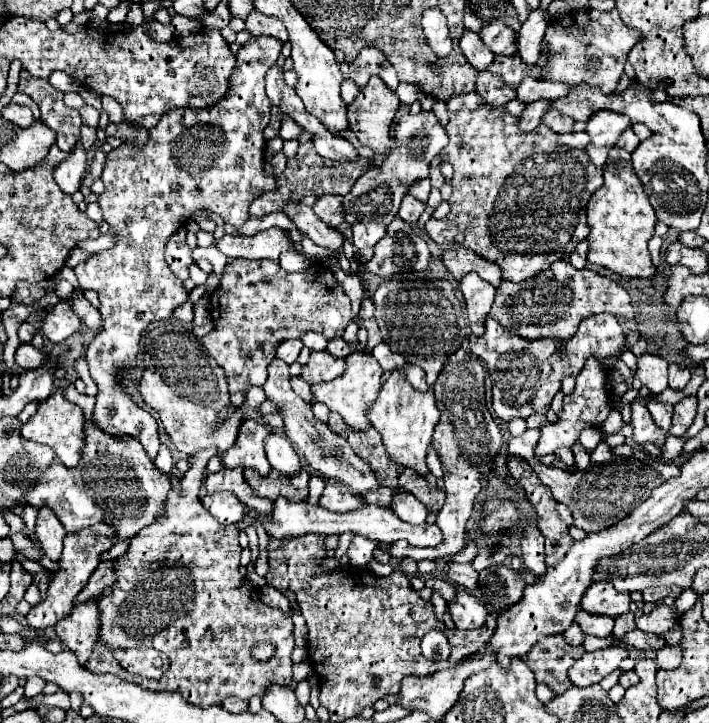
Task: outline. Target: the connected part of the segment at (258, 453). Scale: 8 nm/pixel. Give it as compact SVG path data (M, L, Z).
M244 420L238 428L238 438L234 442L232 448L228 448L226 452L218 452L222 464L226 468L256 468L260 470L262 476L266 476L270 472L270 464L266 460L264 448L262 448L262 440L266 440L268 436L268 428L254 422L254 420Z

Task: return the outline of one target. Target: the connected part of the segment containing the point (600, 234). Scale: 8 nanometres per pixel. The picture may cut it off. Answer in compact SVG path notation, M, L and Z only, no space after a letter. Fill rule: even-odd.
M604 166L604 184L588 202L590 252L588 262L604 266L624 278L654 278L656 266L650 260L648 240L654 236L658 218L642 188L642 182L630 166Z

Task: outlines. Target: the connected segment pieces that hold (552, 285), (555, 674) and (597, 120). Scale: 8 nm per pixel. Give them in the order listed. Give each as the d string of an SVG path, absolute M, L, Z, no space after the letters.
M558 260L550 270L538 274L534 280L526 280L518 284L504 280L502 288L496 290L490 316L494 316L504 328L510 328L520 336L526 336L528 340L550 336L566 342L568 336L574 336L578 324L584 318L588 318L590 314L602 314L602 312L610 312L618 318L622 330L626 332L628 348L636 340L640 340L638 328L634 322L634 308L628 292L622 286L618 286L614 280L606 276L600 276L598 272L592 272L586 268L576 270L566 260Z
M558 634L544 636L524 658L524 662L536 674L536 682L542 682L550 686L556 694L562 694L572 686L568 680L568 670L582 654L582 646L570 646L564 642L562 634Z
M598 112L586 122L586 132L592 138L592 144L586 148L594 166L602 168L608 158L608 150L616 146L620 134L630 126L630 118L618 112Z

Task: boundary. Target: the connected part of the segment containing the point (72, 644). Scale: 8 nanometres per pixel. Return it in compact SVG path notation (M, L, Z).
M98 598L78 604L70 616L56 624L56 634L66 648L76 652L78 662L86 664L94 644L100 638Z

